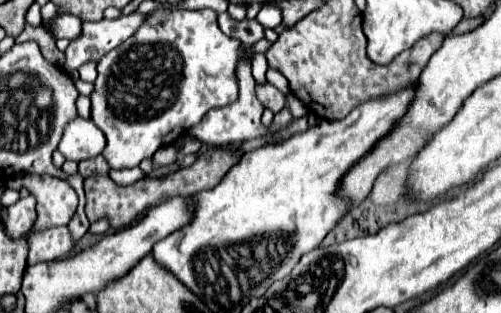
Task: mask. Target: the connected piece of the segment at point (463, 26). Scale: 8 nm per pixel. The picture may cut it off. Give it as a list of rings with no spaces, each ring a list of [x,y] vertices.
[[[478,16],[478,18],[470,18],[470,20],[462,18],[462,20],[456,24],[456,28],[452,30],[452,34],[466,34],[466,32],[474,30],[474,28],[480,26],[480,24],[482,24],[482,18],[480,18],[480,16]]]

